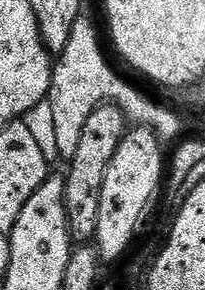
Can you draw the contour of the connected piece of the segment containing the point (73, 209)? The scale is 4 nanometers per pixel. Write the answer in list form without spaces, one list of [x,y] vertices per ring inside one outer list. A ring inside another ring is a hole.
[[[110,102],[97,106],[97,110],[85,118],[85,130],[81,130],[77,154],[69,157],[68,164],[71,165],[65,171],[63,182],[67,229],[71,231],[72,241],[76,245],[83,246],[95,239],[97,210],[101,210],[101,186],[105,186],[105,170],[109,170],[109,162],[113,162],[113,154],[117,154],[117,146],[121,146],[128,131],[127,115]]]

